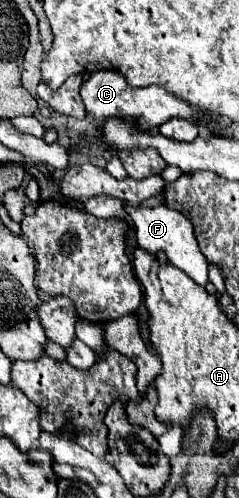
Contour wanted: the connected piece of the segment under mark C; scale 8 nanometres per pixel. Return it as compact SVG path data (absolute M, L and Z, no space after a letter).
M99 71L93 73L83 85L81 85L81 99L85 103L85 109L89 115L95 117L95 125L101 125L105 117L139 117L139 125L147 129L155 129L161 123L165 123L171 117L183 117L189 121L197 119L197 113L191 111L191 105L183 99L177 99L175 95L167 93L161 87L131 87L125 77L117 71Z

